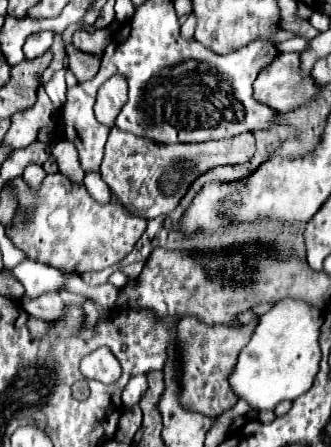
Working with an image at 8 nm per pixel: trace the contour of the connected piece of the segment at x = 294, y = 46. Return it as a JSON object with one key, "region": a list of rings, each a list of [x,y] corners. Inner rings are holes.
{"region":[[[293,38],[289,42],[281,42],[279,44],[281,52],[303,52],[305,48],[309,48],[309,40],[307,38]]]}

